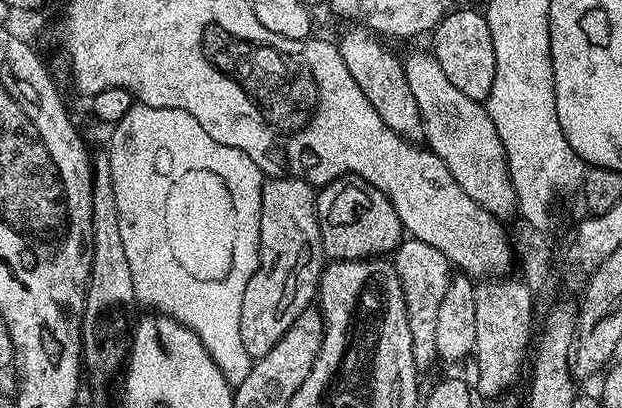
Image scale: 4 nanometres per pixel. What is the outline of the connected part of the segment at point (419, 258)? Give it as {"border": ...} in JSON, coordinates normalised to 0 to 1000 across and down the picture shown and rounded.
{"border":[[[661,581],[651,583],[643,603],[637,608],[633,642],[640,679],[646,689],[646,718],[650,721],[653,767],[659,787],[659,826],[666,846],[666,875],[677,902],[688,900],[693,890],[699,892],[703,887],[698,833],[701,824],[701,789],[704,787],[704,748],[711,748],[711,728],[717,728],[717,708],[727,686],[730,657],[717,627],[704,620],[704,610],[698,610],[698,600],[685,600],[685,591],[672,591]]]}

